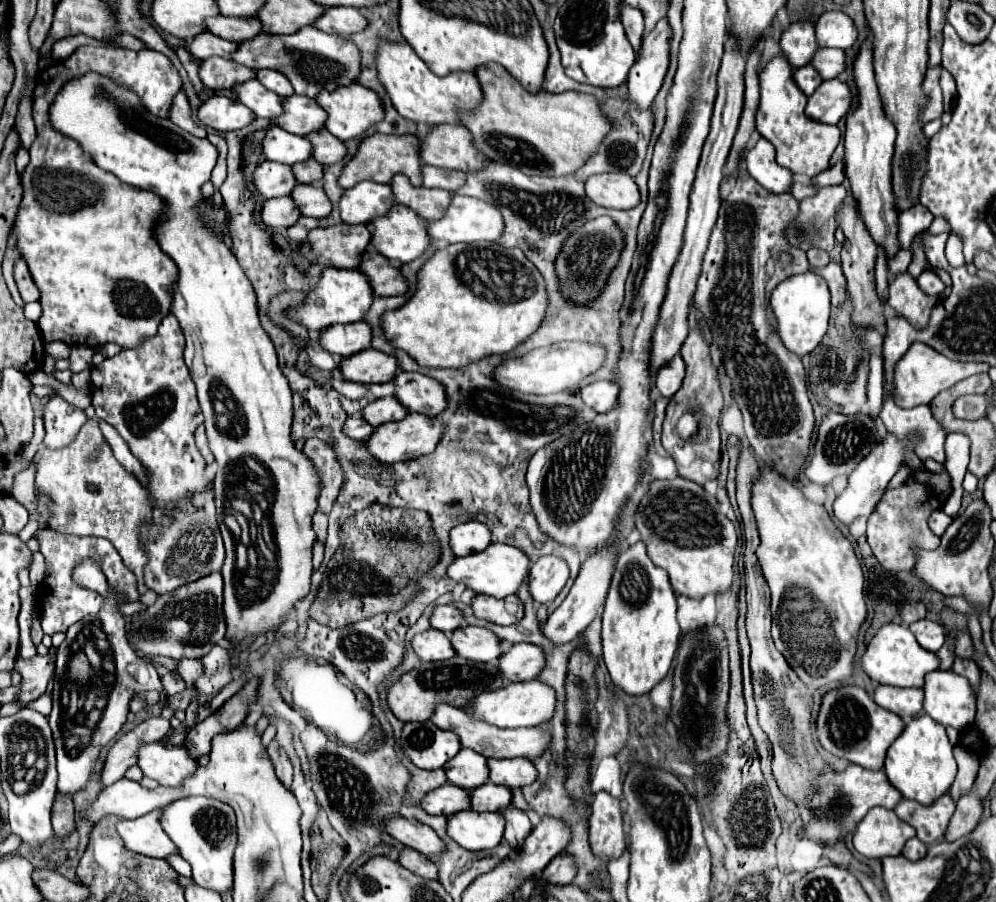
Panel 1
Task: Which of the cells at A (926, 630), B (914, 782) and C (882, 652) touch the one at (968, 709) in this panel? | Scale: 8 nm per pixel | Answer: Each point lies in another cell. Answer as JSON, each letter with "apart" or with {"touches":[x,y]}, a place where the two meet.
{"A":"apart","B":{"touches":[934,720]},"C":{"touches":[926,674]}}

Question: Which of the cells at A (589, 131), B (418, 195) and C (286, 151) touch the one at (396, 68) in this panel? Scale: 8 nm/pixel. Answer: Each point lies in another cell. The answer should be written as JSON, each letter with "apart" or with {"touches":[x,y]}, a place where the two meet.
{"A":{"touches":[477,103]},"B":"apart","C":"apart"}

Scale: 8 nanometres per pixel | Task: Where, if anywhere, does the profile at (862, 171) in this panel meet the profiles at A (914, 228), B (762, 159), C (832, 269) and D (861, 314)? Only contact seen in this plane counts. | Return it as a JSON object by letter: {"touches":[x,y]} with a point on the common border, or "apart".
{"A":{"touches":[897,232]},"B":"apart","C":"apart","D":{"touches":[861,217]}}

